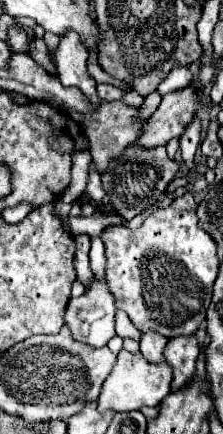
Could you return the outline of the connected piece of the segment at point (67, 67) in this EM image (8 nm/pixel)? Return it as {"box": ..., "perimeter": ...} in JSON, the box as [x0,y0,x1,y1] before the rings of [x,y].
{"box":[52,29,96,105],"perimeter":[[[70,29],[70,33],[66,33],[66,37],[60,39],[60,45],[52,51],[52,59],[56,61],[60,83],[66,87],[78,87],[96,105],[96,81],[90,77],[86,67],[88,49],[82,37],[78,37],[78,33]]]}

